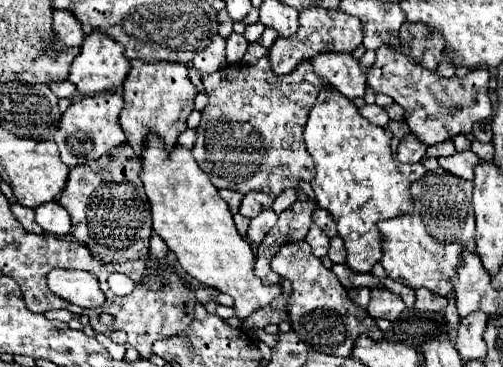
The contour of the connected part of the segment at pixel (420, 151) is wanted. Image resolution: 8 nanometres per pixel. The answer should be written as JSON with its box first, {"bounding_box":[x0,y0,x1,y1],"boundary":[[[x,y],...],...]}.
{"bounding_box":[396,135,428,163],"boundary":[[[406,135],[404,139],[400,139],[396,155],[402,163],[418,163],[418,161],[422,161],[426,149],[428,149],[428,145],[424,145],[422,141],[416,141],[416,137],[412,137],[412,135]]]}

